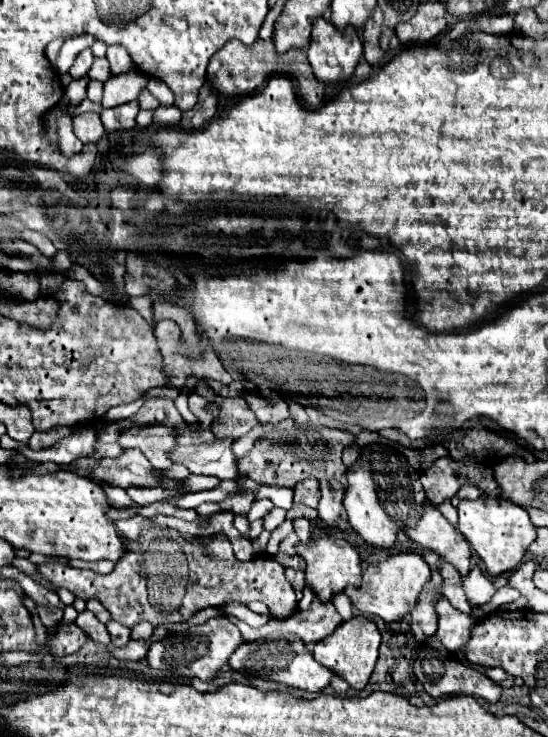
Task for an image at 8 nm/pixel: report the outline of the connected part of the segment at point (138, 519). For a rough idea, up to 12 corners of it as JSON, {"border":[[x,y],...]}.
{"border":[[144,516],[114,520],[118,532],[132,540],[140,530],[150,526]]}

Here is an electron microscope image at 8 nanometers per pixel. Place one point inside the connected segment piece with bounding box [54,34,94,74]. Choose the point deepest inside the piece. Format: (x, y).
(70, 48)

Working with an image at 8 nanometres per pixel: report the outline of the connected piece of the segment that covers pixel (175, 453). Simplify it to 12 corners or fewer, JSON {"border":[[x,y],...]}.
{"border":[[224,438],[174,446],[166,456],[192,474],[234,480],[236,456]]}

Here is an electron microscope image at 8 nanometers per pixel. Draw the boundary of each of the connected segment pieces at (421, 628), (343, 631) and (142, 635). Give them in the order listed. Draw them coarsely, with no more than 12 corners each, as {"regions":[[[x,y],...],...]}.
{"regions":[[[432,602],[410,612],[410,628],[416,642],[436,634]],[[368,618],[340,624],[314,658],[350,688],[364,690],[380,632]],[[138,622],[130,628],[130,638],[146,640],[154,632],[150,622]]]}

